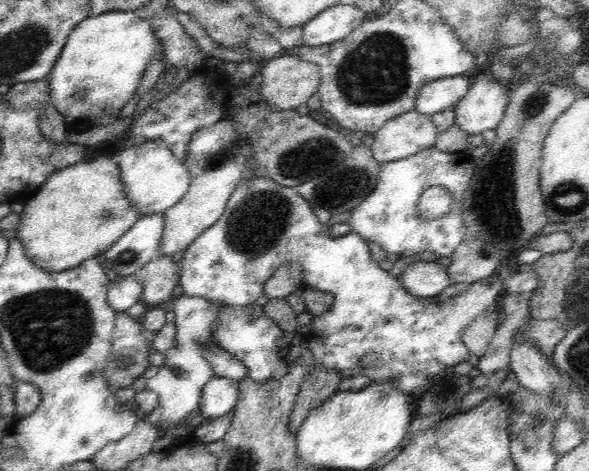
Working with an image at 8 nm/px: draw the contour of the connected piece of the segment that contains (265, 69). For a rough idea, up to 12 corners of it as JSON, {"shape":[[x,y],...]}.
{"shape":[[298,55],[259,68],[262,99],[297,109],[318,91],[320,70]]}

